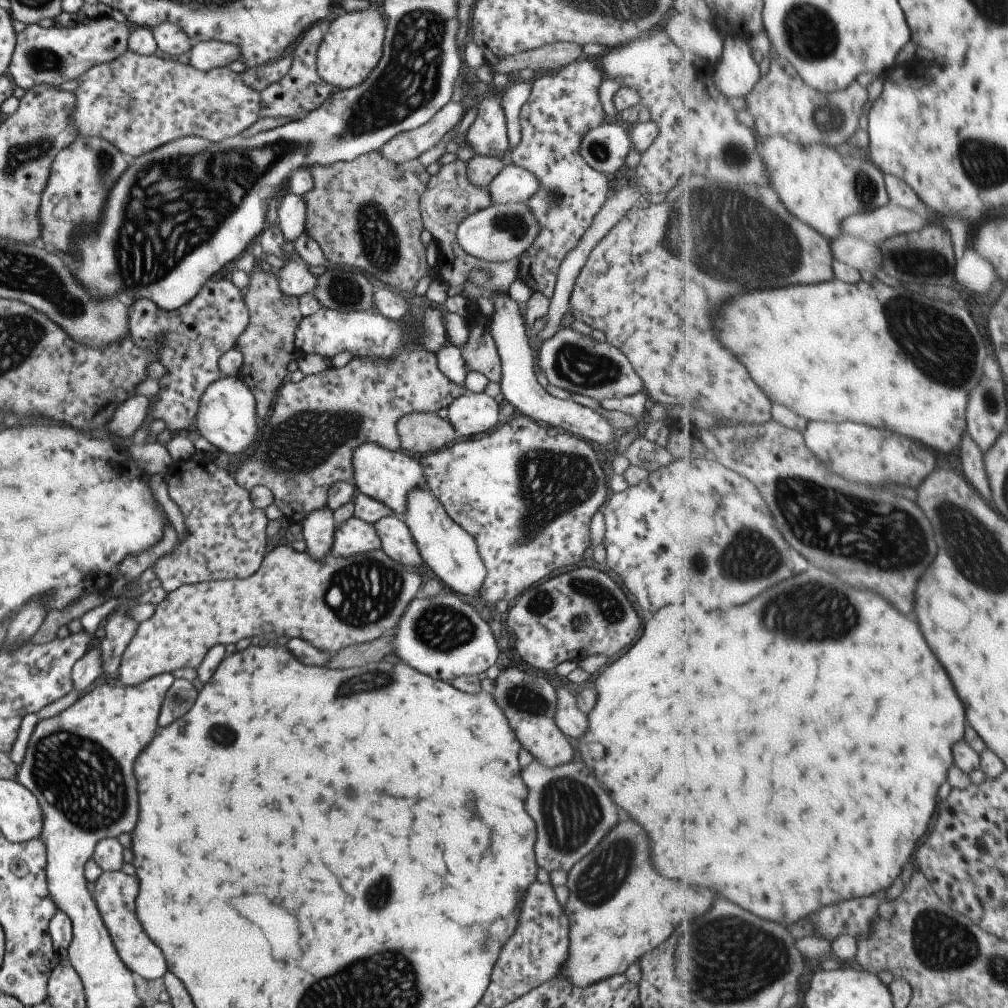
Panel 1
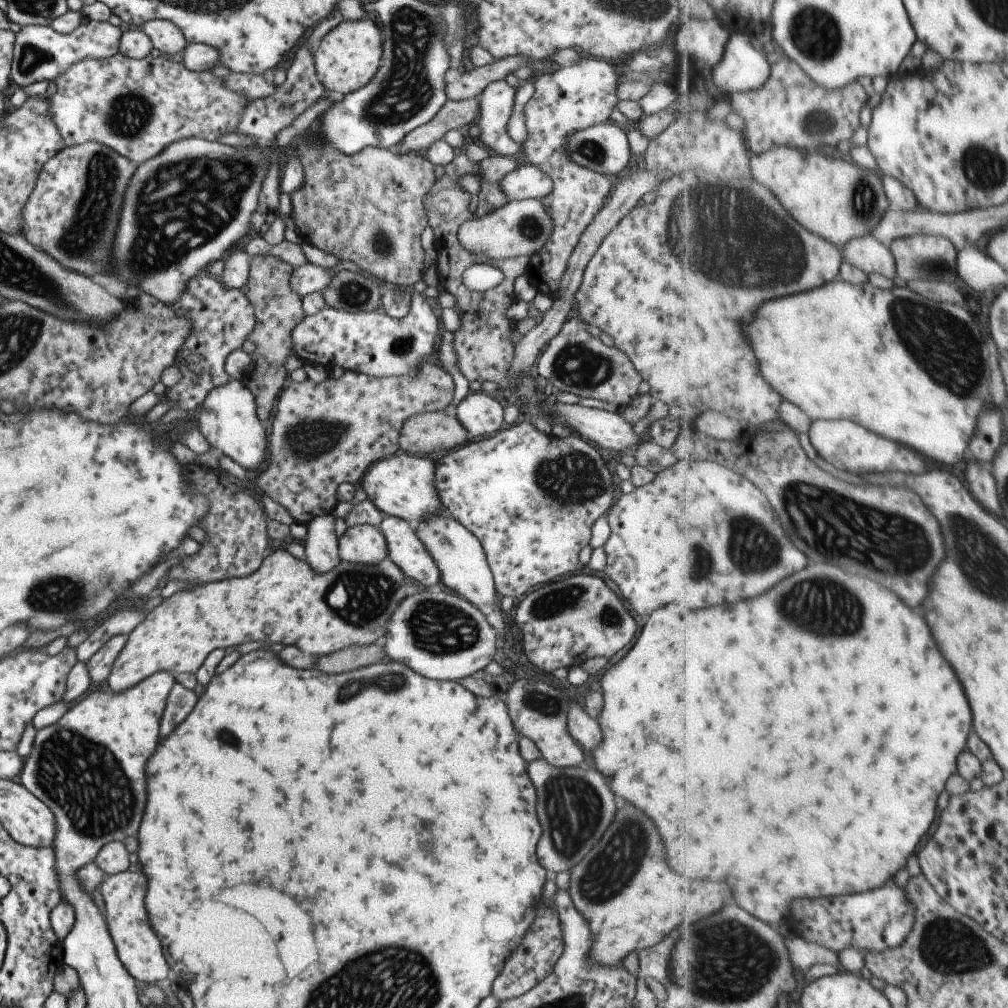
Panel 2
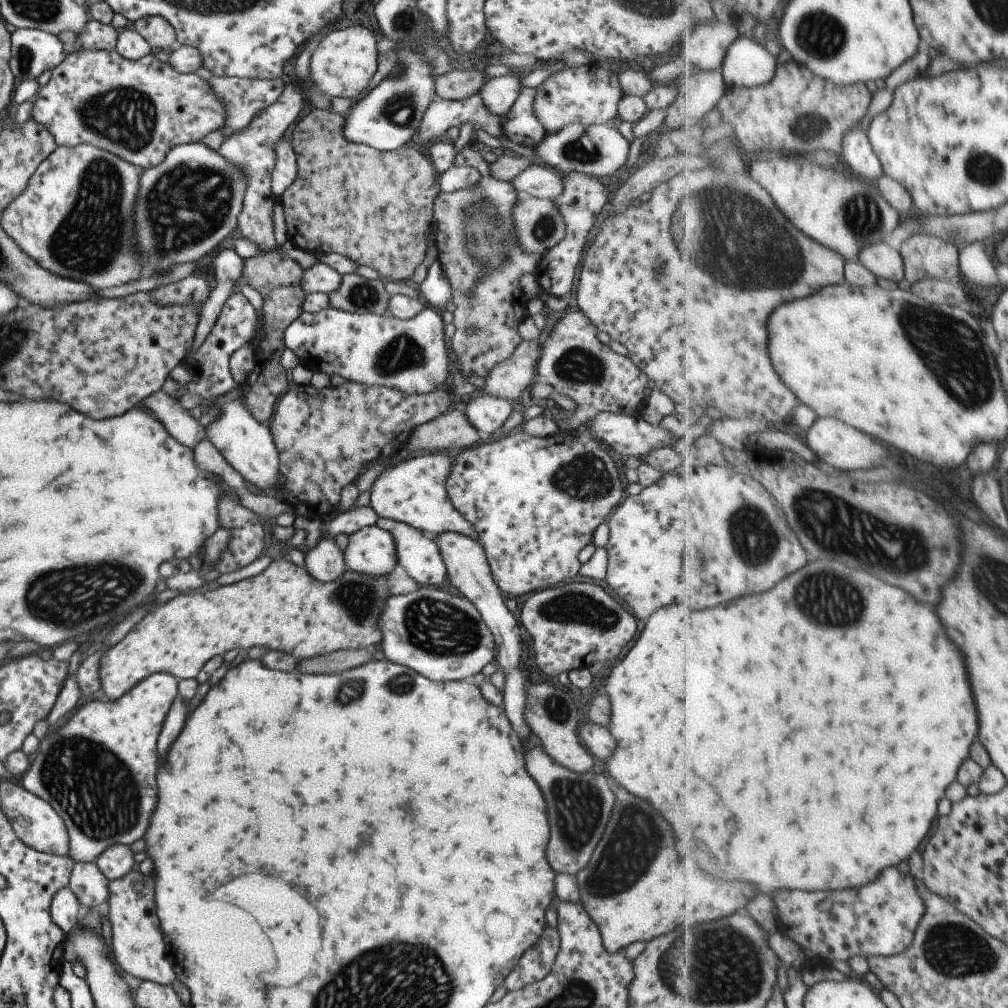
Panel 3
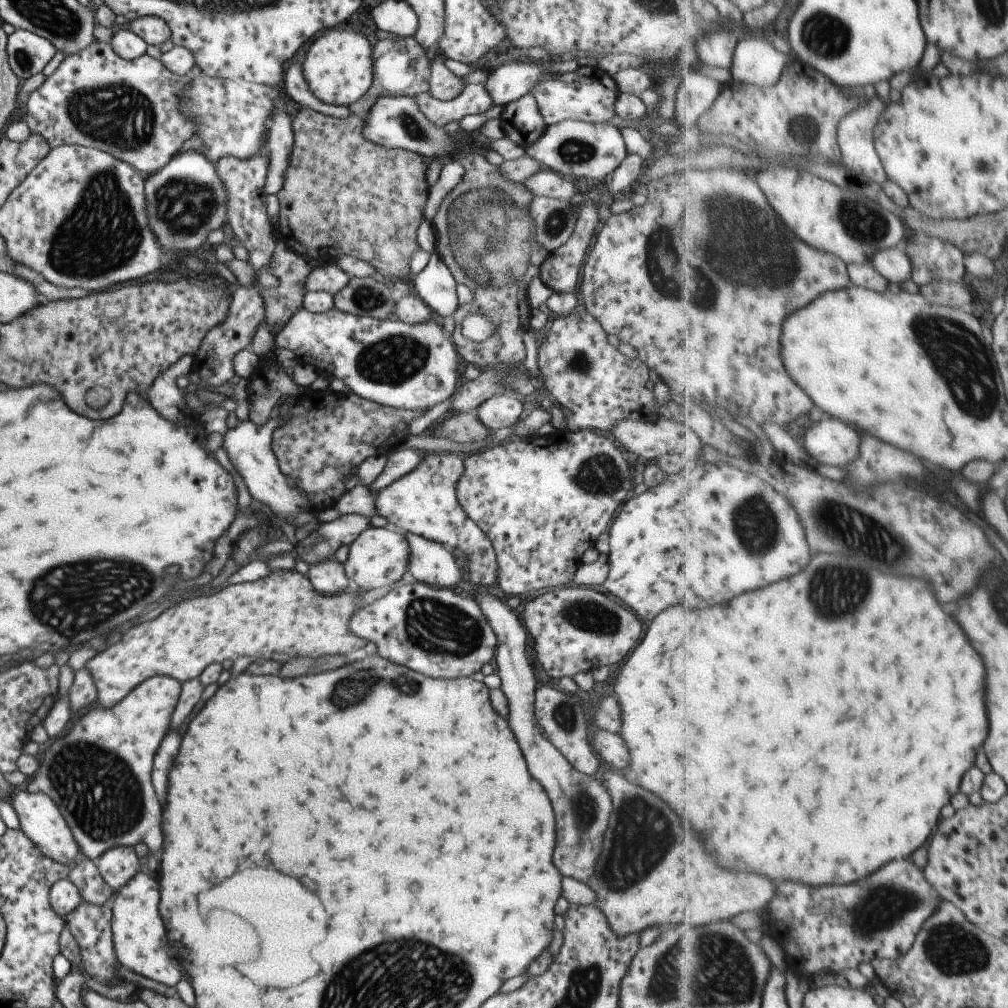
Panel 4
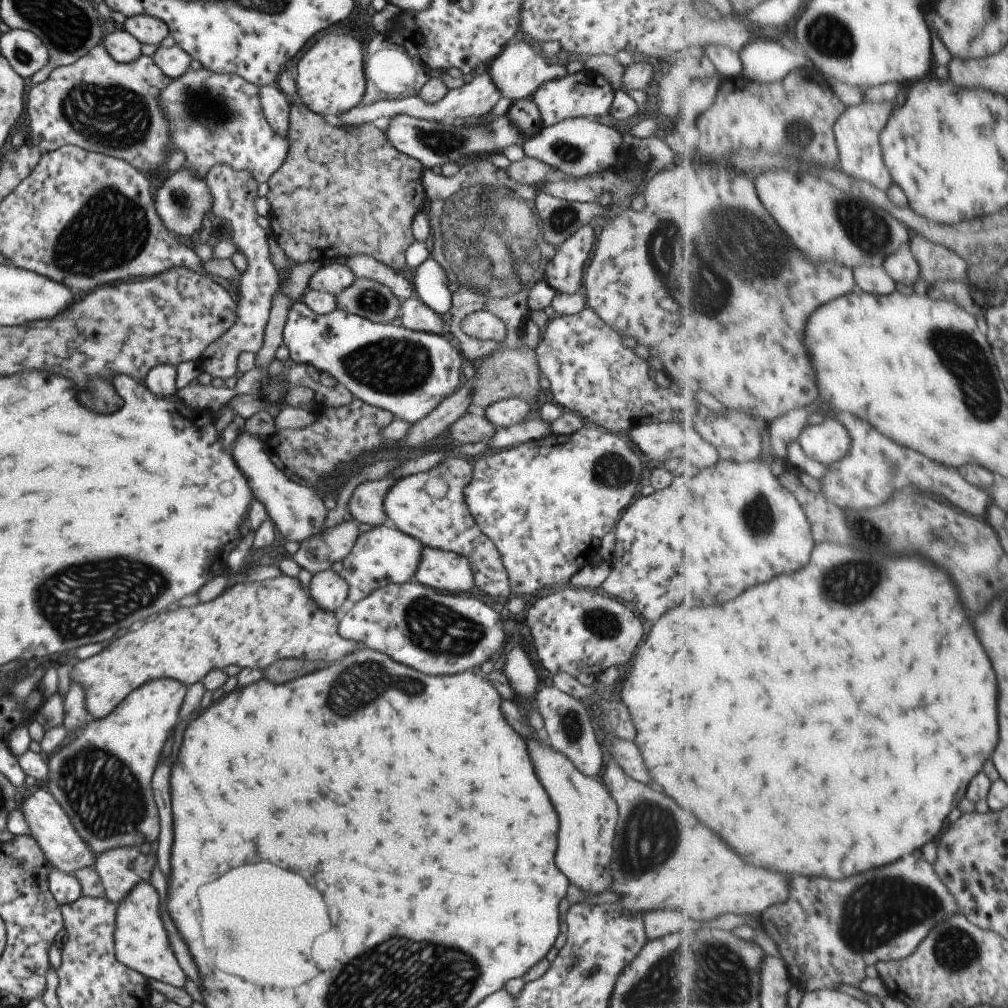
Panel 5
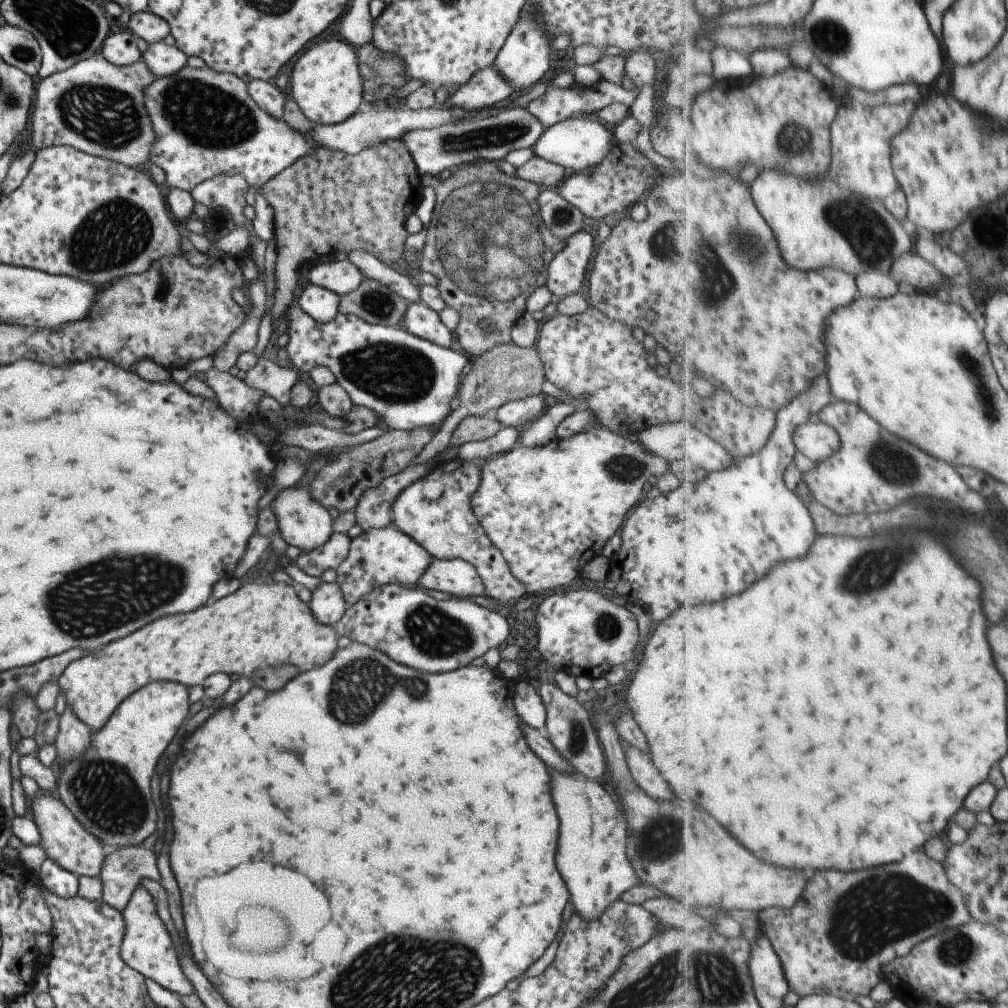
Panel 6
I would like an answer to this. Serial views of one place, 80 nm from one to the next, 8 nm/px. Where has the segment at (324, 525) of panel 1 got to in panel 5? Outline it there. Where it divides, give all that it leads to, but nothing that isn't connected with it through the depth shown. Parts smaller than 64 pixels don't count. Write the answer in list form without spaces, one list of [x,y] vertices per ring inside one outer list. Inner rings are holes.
[[[331,569],[312,574],[308,590],[314,605],[327,612],[339,614],[347,606],[345,598],[349,592],[348,586],[341,575]]]

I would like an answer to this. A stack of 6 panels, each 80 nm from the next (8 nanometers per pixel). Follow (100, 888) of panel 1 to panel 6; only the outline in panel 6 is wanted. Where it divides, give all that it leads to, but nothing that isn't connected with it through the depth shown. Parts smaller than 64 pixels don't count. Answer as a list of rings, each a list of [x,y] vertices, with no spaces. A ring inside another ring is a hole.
[[[143,885],[135,887],[131,898],[129,898],[126,905],[120,910],[120,915],[125,928],[119,945],[121,960],[129,968],[136,970],[142,977],[157,982],[159,986],[162,986],[165,990],[175,995],[192,993],[191,983],[181,972],[169,933],[157,917],[153,898],[149,895],[149,891],[144,889]]]

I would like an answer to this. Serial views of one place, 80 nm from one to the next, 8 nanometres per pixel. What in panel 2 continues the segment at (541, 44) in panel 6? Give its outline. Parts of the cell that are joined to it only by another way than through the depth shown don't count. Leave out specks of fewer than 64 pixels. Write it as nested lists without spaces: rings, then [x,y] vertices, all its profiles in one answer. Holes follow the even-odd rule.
[[[493,81],[481,91],[479,110],[475,118],[477,140],[489,153],[521,155],[520,144],[511,140],[506,126],[510,117],[514,88],[505,81]]]

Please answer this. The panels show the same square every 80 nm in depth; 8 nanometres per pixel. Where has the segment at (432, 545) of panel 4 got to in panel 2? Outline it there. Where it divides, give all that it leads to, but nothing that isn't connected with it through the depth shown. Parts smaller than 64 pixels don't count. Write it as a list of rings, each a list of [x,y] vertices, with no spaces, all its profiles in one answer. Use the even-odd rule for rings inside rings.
[[[383,516],[377,528],[383,535],[389,560],[425,590],[434,588],[440,574],[430,554],[416,537],[414,526],[402,518]]]

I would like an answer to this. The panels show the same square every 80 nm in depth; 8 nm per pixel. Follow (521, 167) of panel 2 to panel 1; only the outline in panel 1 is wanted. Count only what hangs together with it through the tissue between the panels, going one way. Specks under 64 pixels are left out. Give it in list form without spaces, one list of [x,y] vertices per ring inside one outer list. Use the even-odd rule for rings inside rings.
[[[508,162],[485,188],[491,204],[498,205],[525,202],[537,185],[537,179],[530,172]]]

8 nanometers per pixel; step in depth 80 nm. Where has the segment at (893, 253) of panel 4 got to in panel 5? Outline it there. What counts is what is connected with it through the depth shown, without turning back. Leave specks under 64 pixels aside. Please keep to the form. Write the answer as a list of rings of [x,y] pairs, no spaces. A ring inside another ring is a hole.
[[[909,244],[903,245],[895,254],[887,256],[883,268],[895,282],[907,286],[912,286],[915,280],[920,279],[920,266]]]

